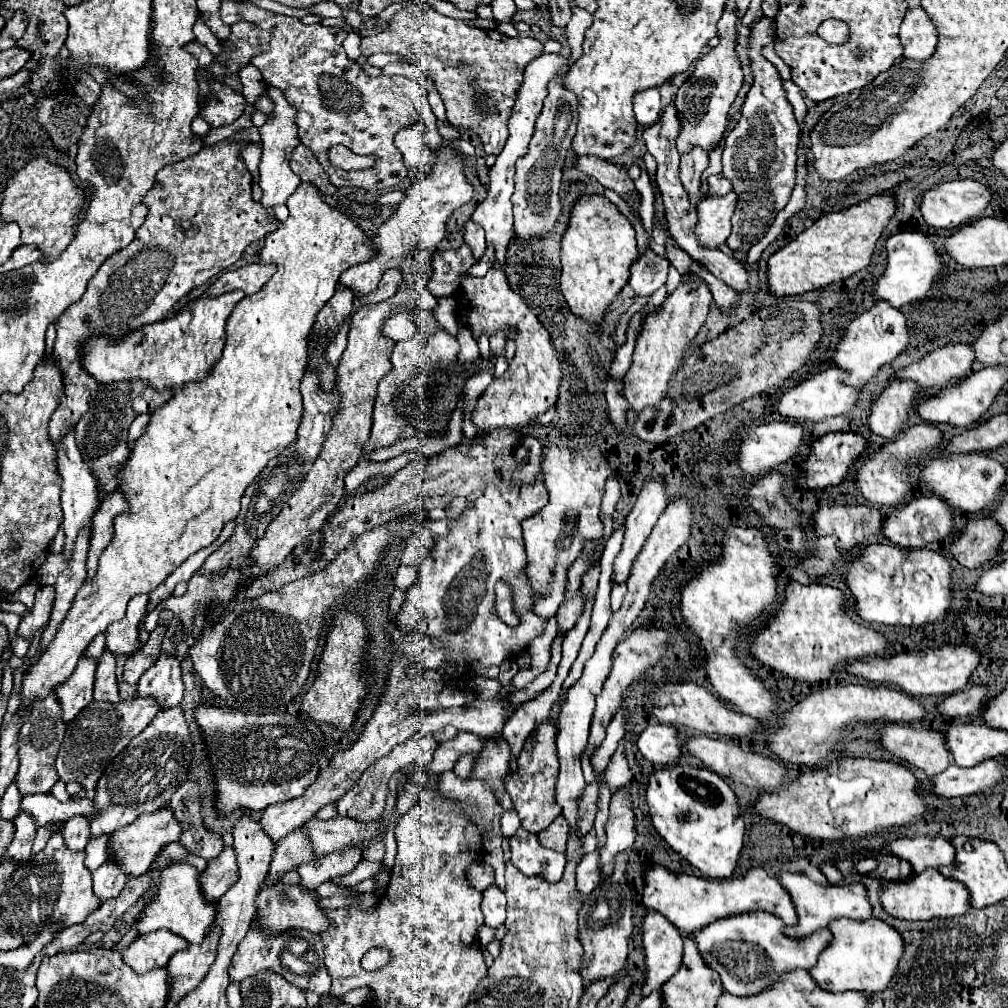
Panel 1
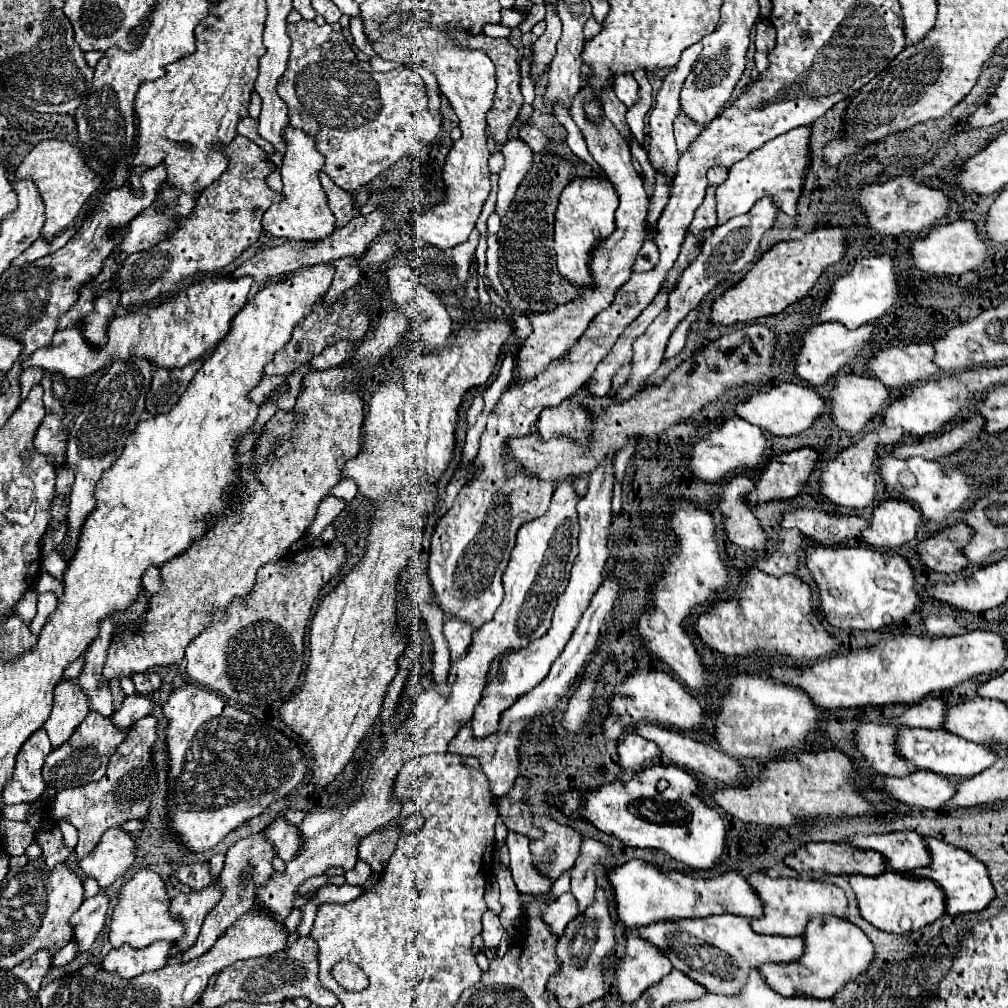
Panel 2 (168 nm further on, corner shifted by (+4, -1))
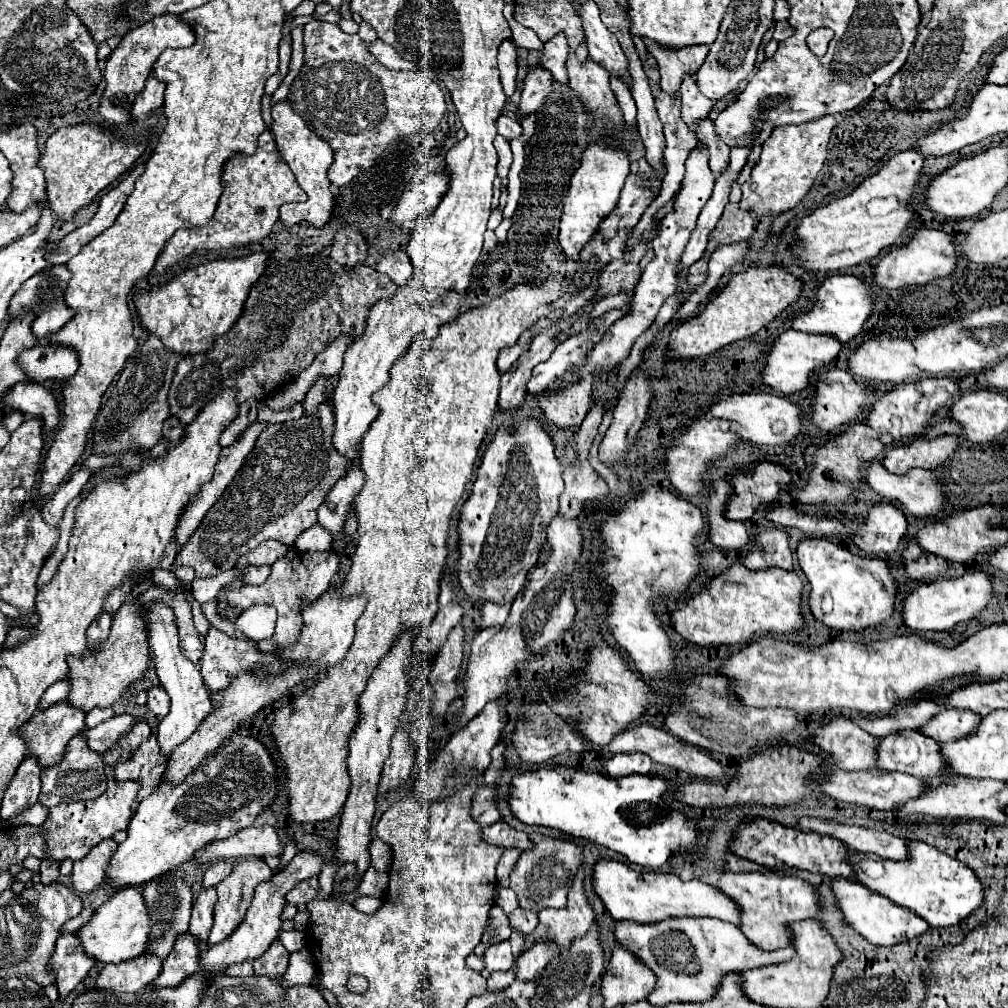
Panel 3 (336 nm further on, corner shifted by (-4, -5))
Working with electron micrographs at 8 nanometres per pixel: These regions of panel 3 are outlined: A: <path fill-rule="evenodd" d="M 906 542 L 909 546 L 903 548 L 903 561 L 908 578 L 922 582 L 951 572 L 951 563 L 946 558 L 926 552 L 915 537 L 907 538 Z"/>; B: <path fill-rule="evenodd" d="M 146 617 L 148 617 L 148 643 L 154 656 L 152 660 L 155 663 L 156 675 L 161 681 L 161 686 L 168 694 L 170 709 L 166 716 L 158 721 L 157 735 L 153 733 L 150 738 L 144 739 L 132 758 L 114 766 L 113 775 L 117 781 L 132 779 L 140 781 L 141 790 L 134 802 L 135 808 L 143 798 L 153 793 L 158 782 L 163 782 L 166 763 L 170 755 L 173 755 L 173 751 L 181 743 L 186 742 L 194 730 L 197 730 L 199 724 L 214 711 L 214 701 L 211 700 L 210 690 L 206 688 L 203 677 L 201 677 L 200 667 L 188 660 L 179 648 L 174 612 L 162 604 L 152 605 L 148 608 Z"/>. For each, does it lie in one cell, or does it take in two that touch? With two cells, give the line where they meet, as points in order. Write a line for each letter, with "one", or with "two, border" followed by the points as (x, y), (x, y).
A: one
B: two, border (157, 735), (159, 751), (168, 760)

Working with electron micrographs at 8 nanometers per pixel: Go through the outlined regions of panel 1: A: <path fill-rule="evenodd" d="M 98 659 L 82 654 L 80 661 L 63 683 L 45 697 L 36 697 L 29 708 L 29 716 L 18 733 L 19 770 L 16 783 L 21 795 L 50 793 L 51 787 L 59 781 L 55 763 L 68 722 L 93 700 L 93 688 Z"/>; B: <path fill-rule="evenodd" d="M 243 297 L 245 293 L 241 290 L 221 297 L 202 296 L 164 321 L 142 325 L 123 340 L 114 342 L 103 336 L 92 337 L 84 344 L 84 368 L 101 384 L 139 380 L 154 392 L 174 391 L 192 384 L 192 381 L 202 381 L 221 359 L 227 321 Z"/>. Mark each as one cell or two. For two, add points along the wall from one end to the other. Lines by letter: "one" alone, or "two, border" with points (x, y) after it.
A: two, border (54, 690), (56, 699), (62, 708), (62, 716), (67, 722)
B: one

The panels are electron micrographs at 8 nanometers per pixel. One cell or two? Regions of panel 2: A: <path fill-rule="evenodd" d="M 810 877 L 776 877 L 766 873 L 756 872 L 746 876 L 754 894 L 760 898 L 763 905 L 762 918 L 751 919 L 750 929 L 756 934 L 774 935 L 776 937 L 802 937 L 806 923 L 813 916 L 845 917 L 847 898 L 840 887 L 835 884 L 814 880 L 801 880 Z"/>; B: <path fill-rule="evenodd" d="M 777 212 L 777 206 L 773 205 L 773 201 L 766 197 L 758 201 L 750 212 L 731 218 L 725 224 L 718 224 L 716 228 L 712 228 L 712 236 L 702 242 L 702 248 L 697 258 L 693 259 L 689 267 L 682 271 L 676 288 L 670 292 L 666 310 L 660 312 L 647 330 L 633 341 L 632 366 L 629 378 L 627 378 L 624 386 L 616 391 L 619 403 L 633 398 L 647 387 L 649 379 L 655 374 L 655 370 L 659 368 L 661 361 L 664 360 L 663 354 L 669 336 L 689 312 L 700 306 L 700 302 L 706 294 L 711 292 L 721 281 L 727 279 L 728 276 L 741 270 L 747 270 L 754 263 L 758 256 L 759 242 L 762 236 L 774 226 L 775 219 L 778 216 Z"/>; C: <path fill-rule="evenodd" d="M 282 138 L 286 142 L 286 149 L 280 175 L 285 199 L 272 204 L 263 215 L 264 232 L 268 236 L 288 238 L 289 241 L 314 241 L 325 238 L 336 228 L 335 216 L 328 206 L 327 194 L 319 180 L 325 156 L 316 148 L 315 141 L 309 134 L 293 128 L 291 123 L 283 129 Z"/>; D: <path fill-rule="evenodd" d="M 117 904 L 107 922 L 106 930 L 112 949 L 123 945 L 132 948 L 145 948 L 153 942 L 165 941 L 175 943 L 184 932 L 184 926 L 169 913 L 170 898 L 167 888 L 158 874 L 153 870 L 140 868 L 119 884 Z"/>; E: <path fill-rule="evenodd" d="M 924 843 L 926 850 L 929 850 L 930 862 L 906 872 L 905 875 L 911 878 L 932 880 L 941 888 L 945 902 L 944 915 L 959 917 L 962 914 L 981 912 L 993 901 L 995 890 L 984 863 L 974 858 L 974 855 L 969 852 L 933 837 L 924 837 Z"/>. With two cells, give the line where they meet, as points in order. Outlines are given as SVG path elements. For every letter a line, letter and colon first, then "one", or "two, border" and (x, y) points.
A: one
B: one
C: one
D: one
E: one

